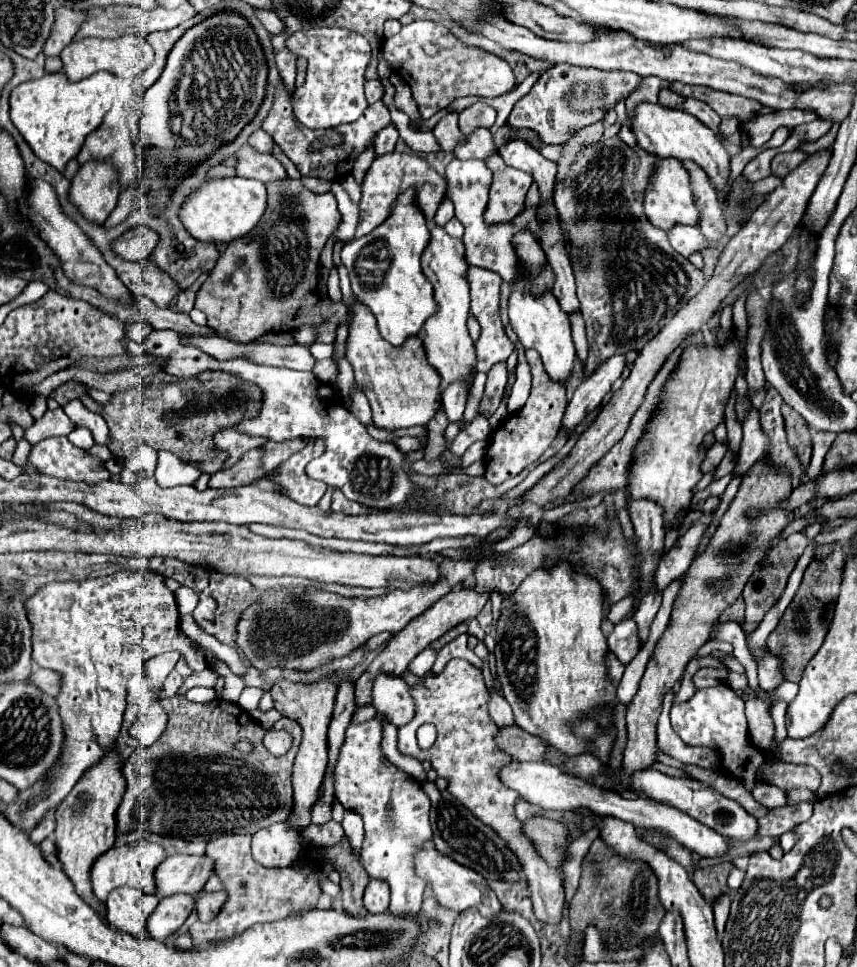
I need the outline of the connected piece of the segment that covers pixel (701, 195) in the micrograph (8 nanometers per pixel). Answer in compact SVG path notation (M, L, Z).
M691 161L683 163L689 169L691 175L691 189L697 201L697 207L701 211L701 233L711 239L711 241L719 241L725 235L727 223L721 211L721 203L717 199L717 193L713 191L713 187L707 183L707 175L703 175L703 169L697 167Z

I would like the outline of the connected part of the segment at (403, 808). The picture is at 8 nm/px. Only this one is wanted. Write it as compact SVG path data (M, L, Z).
M377 715L365 723L349 725L345 743L335 767L335 797L343 809L355 811L365 823L365 841L361 865L371 879L381 879L391 889L389 911L395 917L415 919L421 911L427 881L415 873L415 853L425 841L431 841L429 799L421 783L387 761L381 751L381 731L385 715Z

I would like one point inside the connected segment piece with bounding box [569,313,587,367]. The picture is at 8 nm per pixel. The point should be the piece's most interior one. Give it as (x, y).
(579, 339)

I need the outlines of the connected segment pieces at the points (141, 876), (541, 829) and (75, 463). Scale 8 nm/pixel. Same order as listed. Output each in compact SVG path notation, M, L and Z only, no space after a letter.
M135 841L131 845L123 845L123 847L113 847L111 851L107 851L105 855L101 855L93 869L91 869L91 881L93 881L93 893L97 899L105 901L109 891L113 891L113 887L135 887L135 889L141 889L143 893L147 895L155 895L155 869L159 867L159 863L167 857L165 849L157 843L151 843L151 841Z
M535 817L535 819L527 819L523 823L525 827L525 835L539 847L541 857L559 871L559 865L563 865L563 851L559 849L559 845L563 845L567 841L567 831L561 823L545 819L545 817Z
M49 437L33 445L29 459L43 475L87 483L99 483L111 477L107 469L99 467L101 461L97 457L79 451L67 437Z

